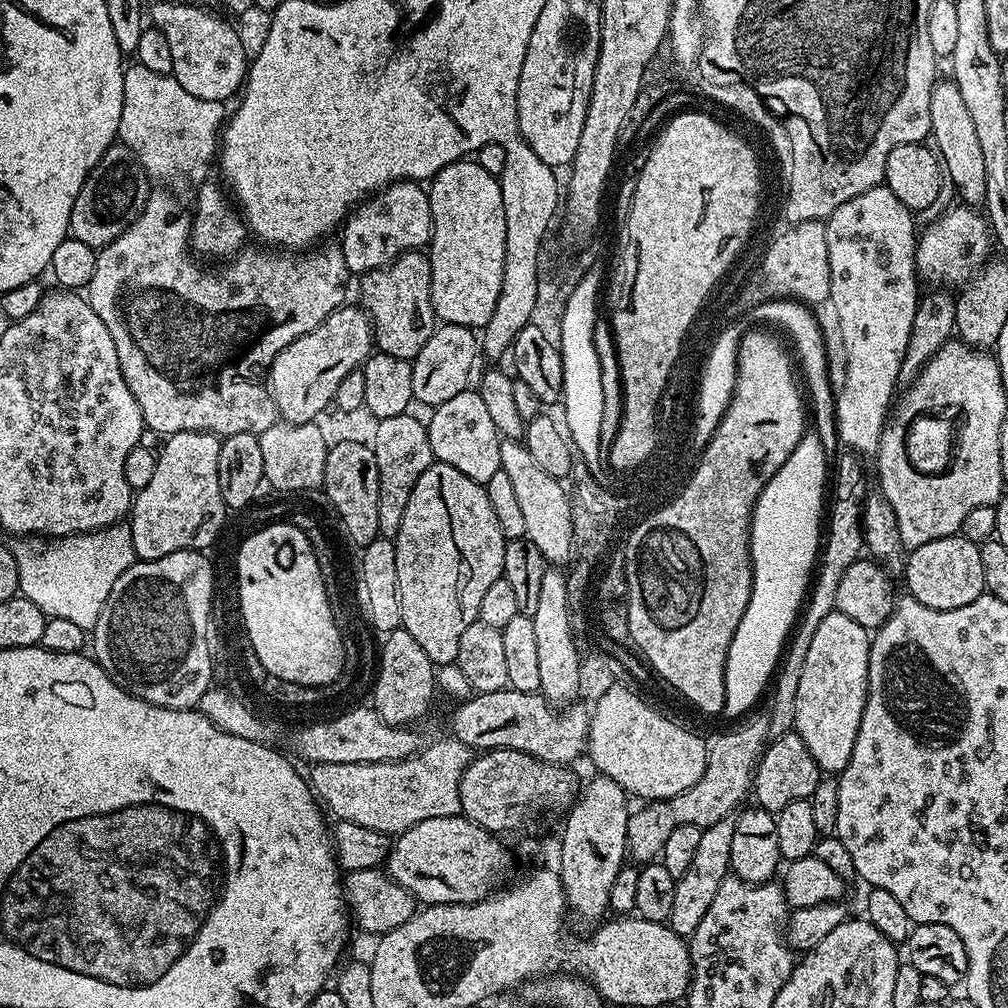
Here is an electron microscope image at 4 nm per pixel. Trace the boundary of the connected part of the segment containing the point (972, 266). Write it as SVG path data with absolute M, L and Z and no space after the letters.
M959 207L950 209L925 232L923 229L919 233L916 242L916 274L921 281L929 280L932 286L963 286L989 259L988 247L993 247L994 240L987 219L975 207Z

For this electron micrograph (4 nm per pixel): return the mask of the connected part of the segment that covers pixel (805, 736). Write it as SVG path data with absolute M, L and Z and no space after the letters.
M833 610L826 614L826 618L822 618L818 630L814 630L814 639L806 649L806 662L802 662L802 678L798 678L794 731L802 738L802 742L806 742L806 750L810 750L810 758L814 758L821 773L843 772L850 762L850 754L854 754L854 738L858 738L858 726L862 722L862 710L868 697L871 645L869 629L858 626L854 618L846 618L846 614Z

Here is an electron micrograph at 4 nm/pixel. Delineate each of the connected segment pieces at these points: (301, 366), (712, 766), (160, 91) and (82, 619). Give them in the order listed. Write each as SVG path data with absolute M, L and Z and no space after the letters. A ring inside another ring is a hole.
M341 306L331 312L314 330L302 338L295 339L286 350L276 356L269 368L268 385L275 402L277 415L288 424L304 425L317 421L326 406L333 403L340 382L346 374L357 371L371 355L375 336L372 333L372 321L364 310L358 306L348 308Z
M767 715L752 716L745 724L716 736L708 744L706 770L690 790L669 800L648 802L631 813L628 818L628 851L636 862L652 862L660 855L670 830L683 824L693 824L701 830L714 826L722 818L733 815L741 807L740 799L749 795L754 782L754 773L766 743L769 741Z
M132 62L124 69L124 93L122 94L122 118L118 133L119 143L133 152L145 172L157 185L173 193L191 193L209 179L208 167L213 167L218 152L218 137L226 120L225 105L218 100L194 98L175 78L166 72L146 70L139 62Z
M124 522L111 524L109 528L100 528L96 532L79 532L76 536L62 536L49 540L44 538L16 538L11 541L10 547L18 566L18 578L20 579L19 595L25 596L30 602L34 602L34 606L38 606L38 610L42 610L45 617L66 618L67 621L74 622L75 625L85 630L95 628L98 622L98 614L102 614L102 606L106 606L106 598L110 598L110 590L114 590L114 582L118 582L118 578L122 578L122 574L129 566L137 563L138 560L134 550L134 542L132 541L131 527Z

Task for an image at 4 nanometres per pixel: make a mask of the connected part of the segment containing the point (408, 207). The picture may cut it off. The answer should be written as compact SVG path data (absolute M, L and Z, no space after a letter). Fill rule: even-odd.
M415 180L395 181L355 205L349 211L339 236L342 258L346 258L346 266L352 274L373 272L398 259L403 252L423 249L432 238L428 193Z

